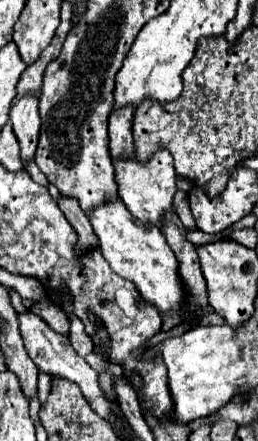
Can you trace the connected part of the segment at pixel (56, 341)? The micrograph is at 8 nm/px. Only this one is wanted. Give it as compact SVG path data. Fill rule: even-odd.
M26 311L26 313L18 313L18 321L20 321L20 333L22 333L22 339L24 339L24 345L28 349L28 355L30 359L36 363L36 367L48 375L60 375L72 383L76 383L84 397L90 401L92 409L100 415L100 417L108 417L108 413L114 409L114 405L104 397L100 385L98 385L98 375L96 371L78 356L78 353L74 351L74 347L70 345L70 339L56 333L42 317L34 315L32 311Z

